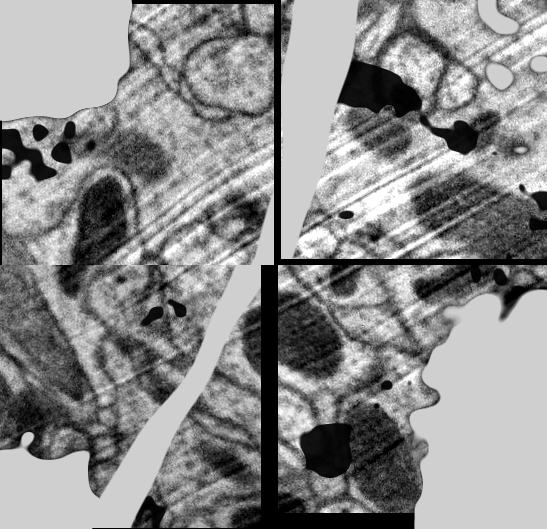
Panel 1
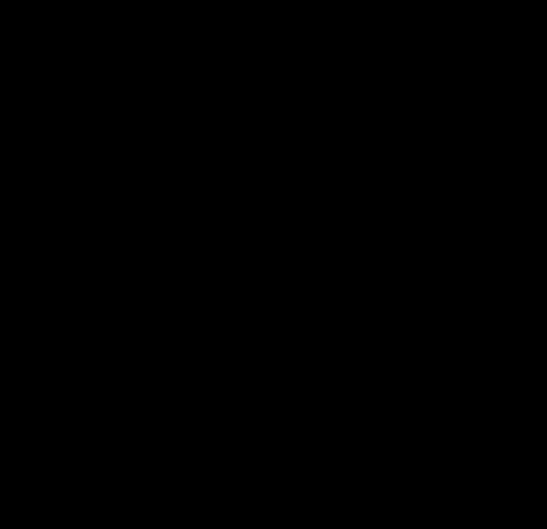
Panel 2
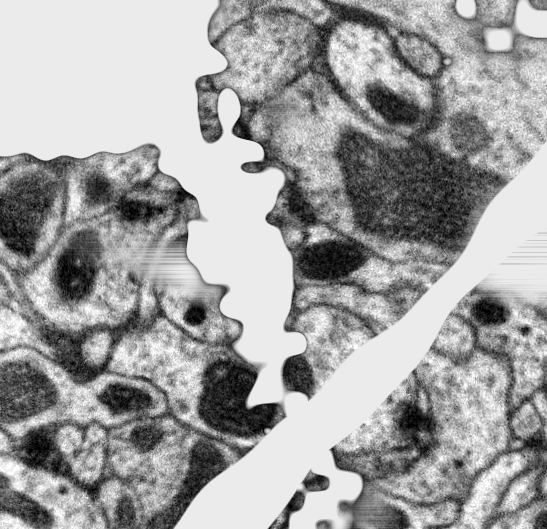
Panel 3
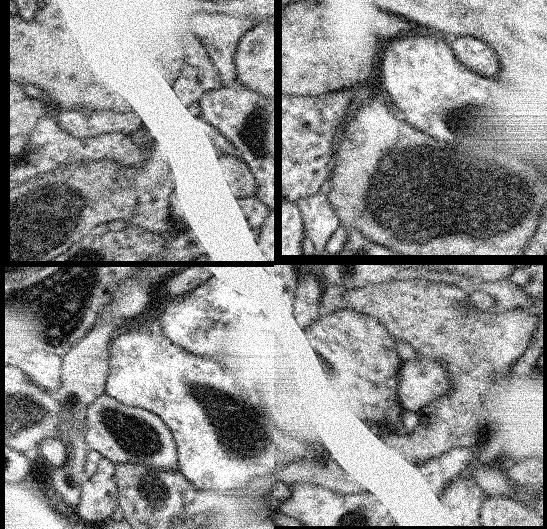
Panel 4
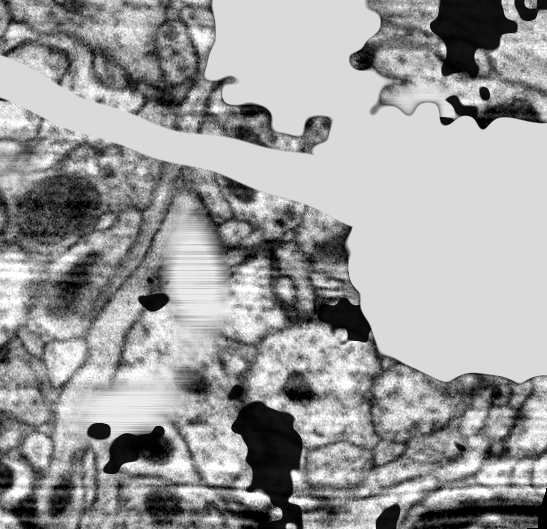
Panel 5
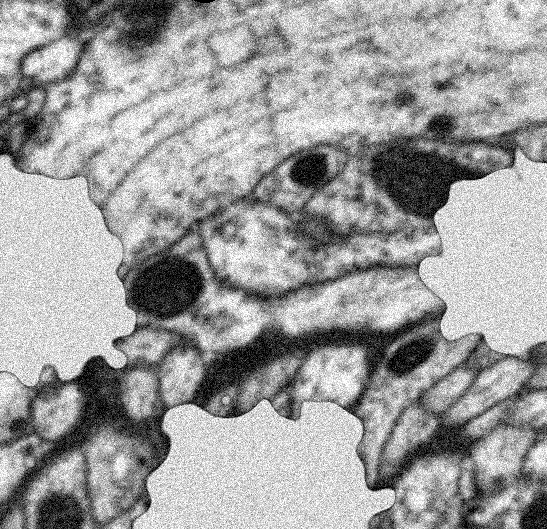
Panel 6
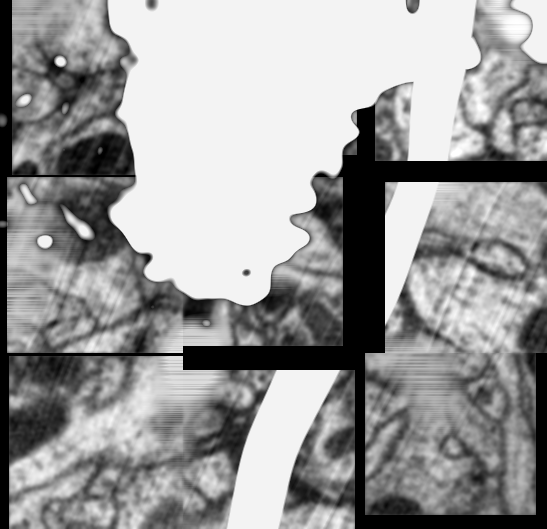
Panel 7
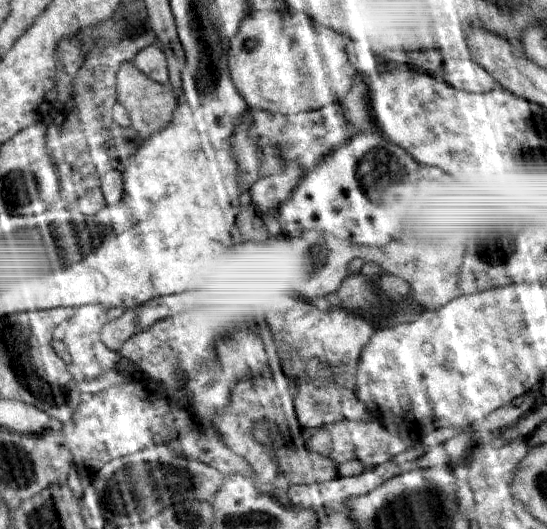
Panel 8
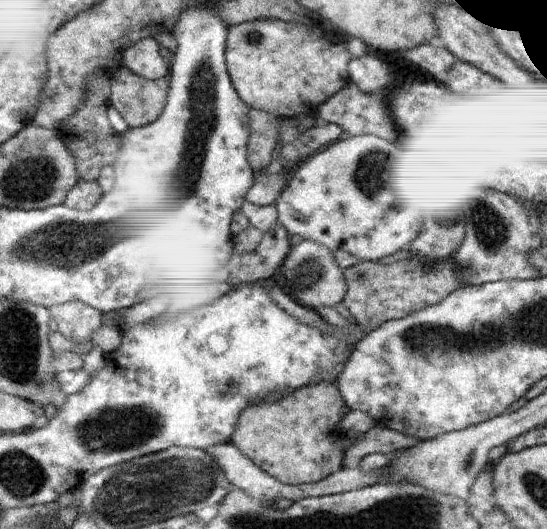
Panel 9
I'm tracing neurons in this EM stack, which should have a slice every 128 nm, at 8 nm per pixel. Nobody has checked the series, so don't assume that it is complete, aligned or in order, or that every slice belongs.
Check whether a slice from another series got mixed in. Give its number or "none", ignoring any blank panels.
6

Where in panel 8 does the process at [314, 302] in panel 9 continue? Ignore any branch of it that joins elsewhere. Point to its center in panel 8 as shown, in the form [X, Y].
[429, 255]

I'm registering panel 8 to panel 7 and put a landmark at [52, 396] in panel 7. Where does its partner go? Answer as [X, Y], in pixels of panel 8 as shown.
[64, 222]

